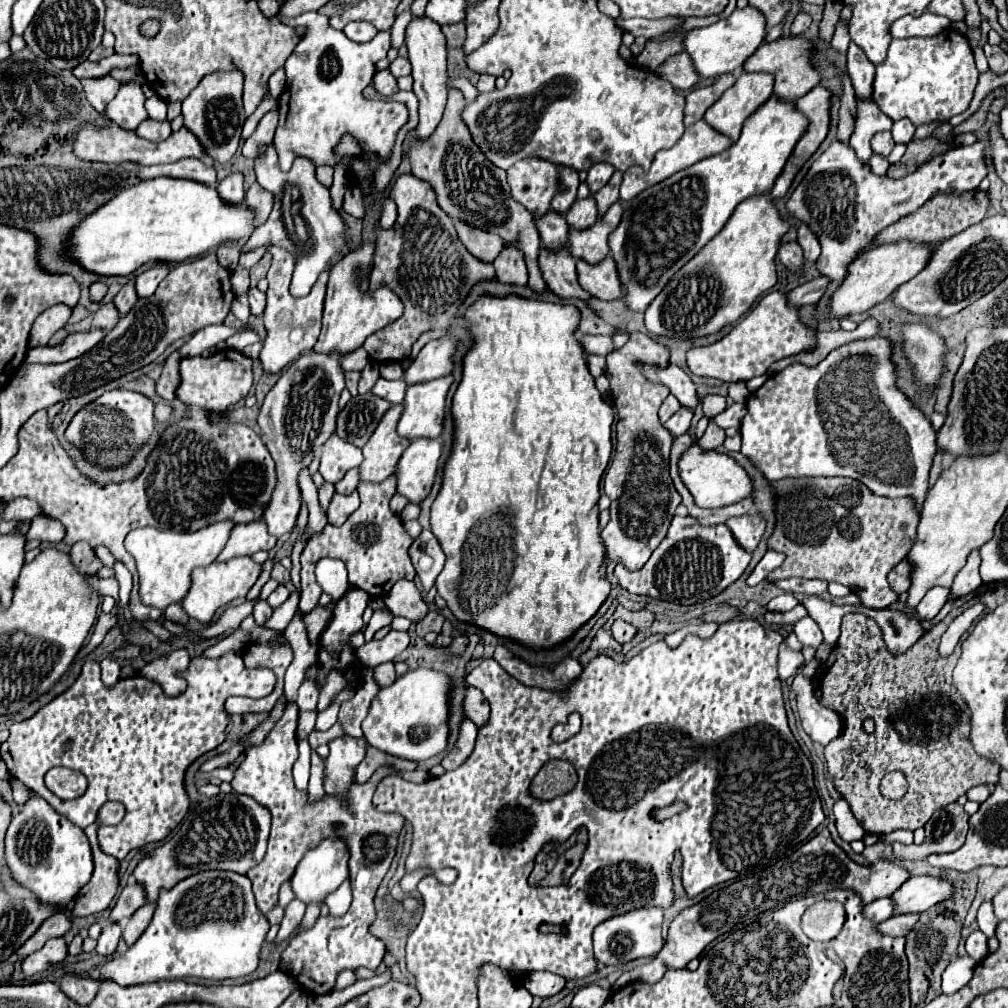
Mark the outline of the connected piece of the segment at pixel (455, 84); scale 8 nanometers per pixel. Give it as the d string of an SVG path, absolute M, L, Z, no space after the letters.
M467 78L449 80L449 86L451 86L451 88L457 88L457 90L463 94L463 98L465 98L467 102L473 102L473 100L477 98L477 88L475 88Z

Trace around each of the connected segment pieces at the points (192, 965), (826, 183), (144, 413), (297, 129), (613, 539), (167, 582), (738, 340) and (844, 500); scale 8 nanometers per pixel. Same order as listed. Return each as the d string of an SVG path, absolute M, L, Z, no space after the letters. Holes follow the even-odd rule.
M221 870L199 872L191 878L181 880L177 886L173 886L173 890L161 890L149 930L145 930L145 934L123 956L99 964L97 974L93 974L93 978L111 980L117 982L119 986L135 986L157 980L177 980L187 976L209 978L209 980L241 978L257 970L259 954L265 944L267 932L269 932L269 922L255 906L251 882L247 876L235 872L221 872Z
M833 140L825 154L813 162L807 176L789 198L787 210L805 222L813 234L817 234L823 248L817 260L819 272L823 276L831 276L835 282L843 282L849 274L849 264L859 256L861 248L867 248L873 242L881 230L909 216L911 212L917 212L917 208L921 208L933 194L965 194L977 190L985 176L985 144L981 142L965 148L953 148L923 164L915 174L893 180L889 176L875 176L869 166L863 166L857 160L849 144Z
M129 390L105 392L99 400L85 406L71 420L65 436L73 444L85 448L85 454L97 462L113 460L113 464L125 464L131 454L143 446L153 434L153 402L143 394Z
M317 12L307 16L307 34L285 62L287 86L279 98L279 124L273 138L279 168L289 172L297 156L309 158L315 166L345 166L345 174L351 176L351 182L361 188L363 196L369 196L375 174L369 164L369 156L375 154L379 156L379 162L387 162L393 152L397 132L409 118L407 106L401 102L367 100L363 96L365 86L369 86L375 74L375 64L385 58L391 48L391 30L377 32L377 36L367 44L357 44L351 42L341 30L333 30L327 16ZM345 134L351 134L363 152L361 156L351 156L351 164L341 164L341 158L333 154Z
M635 332L621 350L613 350L607 356L605 376L611 386L619 420L615 424L615 456L603 480L605 494L611 498L611 522L601 530L601 538L607 548L607 562L619 560L629 570L639 570L645 566L653 550L665 538L675 508L681 502L681 496L669 478L669 450L673 438L657 418L657 410L669 396L669 390L661 384L647 382L647 378L637 370L637 362L665 366L669 362L669 348L655 342L647 334Z
M215 522L195 532L163 532L157 528L137 528L131 530L125 538L129 554L137 560L139 570L139 596L147 606L165 610L169 604L179 602L189 592L191 570L197 566L209 566L215 562L219 552L225 548L233 522Z
M769 292L747 314L747 318L731 328L721 340L687 350L687 366L695 376L717 378L721 382L747 382L753 376L761 376L773 362L785 356L812 350L816 345L815 335L815 329L807 328L799 320L799 308L789 304L785 292Z
M785 478L771 484L775 490L775 530L767 548L785 554L785 562L769 574L769 582L783 578L819 578L825 582L839 582L855 590L859 600L871 608L885 608L899 600L899 594L887 582L889 570L909 554L909 546L917 536L917 512L909 498L881 498L865 484L853 478Z

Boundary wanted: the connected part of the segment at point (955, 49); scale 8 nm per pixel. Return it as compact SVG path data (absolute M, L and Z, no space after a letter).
M953 28L931 38L895 38L891 40L887 60L877 66L873 100L893 122L901 118L909 118L913 126L947 122L969 106L977 78L979 72L967 38Z

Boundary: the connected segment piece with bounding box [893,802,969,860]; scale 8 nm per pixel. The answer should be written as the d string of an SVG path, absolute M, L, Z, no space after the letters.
M953 802L945 808L935 810L925 826L925 842L908 848L901 842L893 844L893 850L903 860L921 860L933 852L955 852L965 844L969 830L969 816L961 804Z

